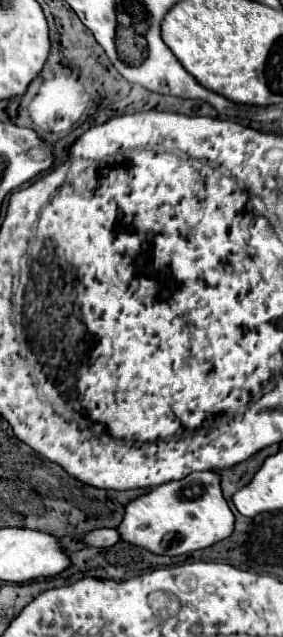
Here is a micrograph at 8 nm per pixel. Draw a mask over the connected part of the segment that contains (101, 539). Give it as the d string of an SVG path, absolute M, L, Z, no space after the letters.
M98 529L98 531L90 531L90 535L82 537L82 541L90 547L112 547L120 539L122 537L118 535L118 529Z

